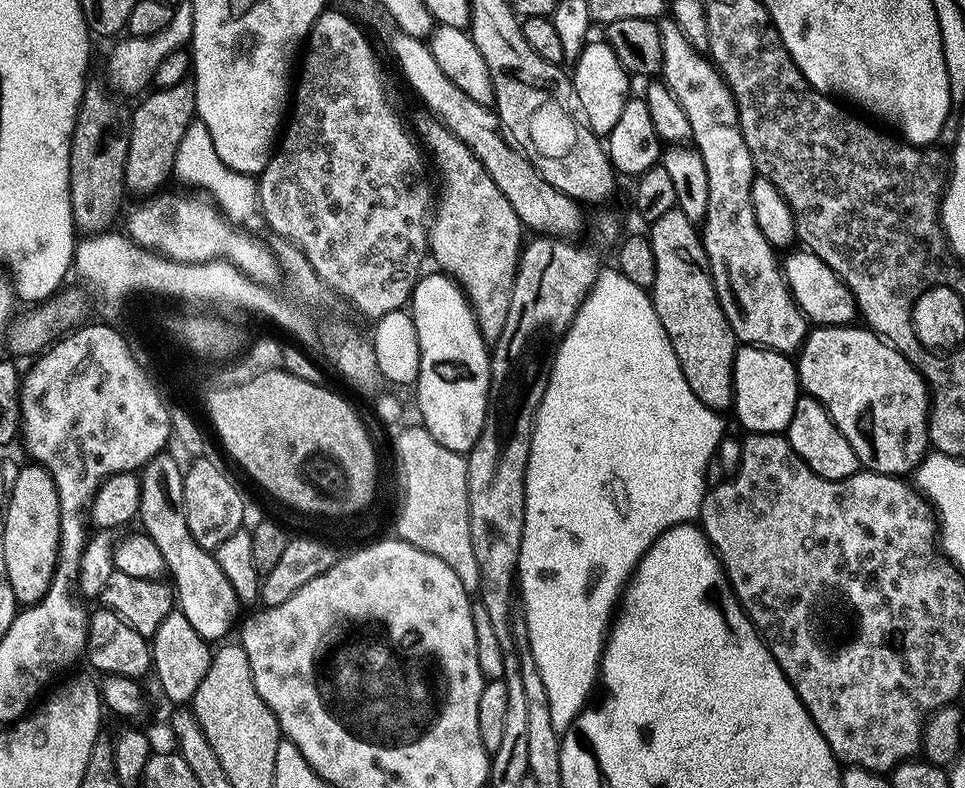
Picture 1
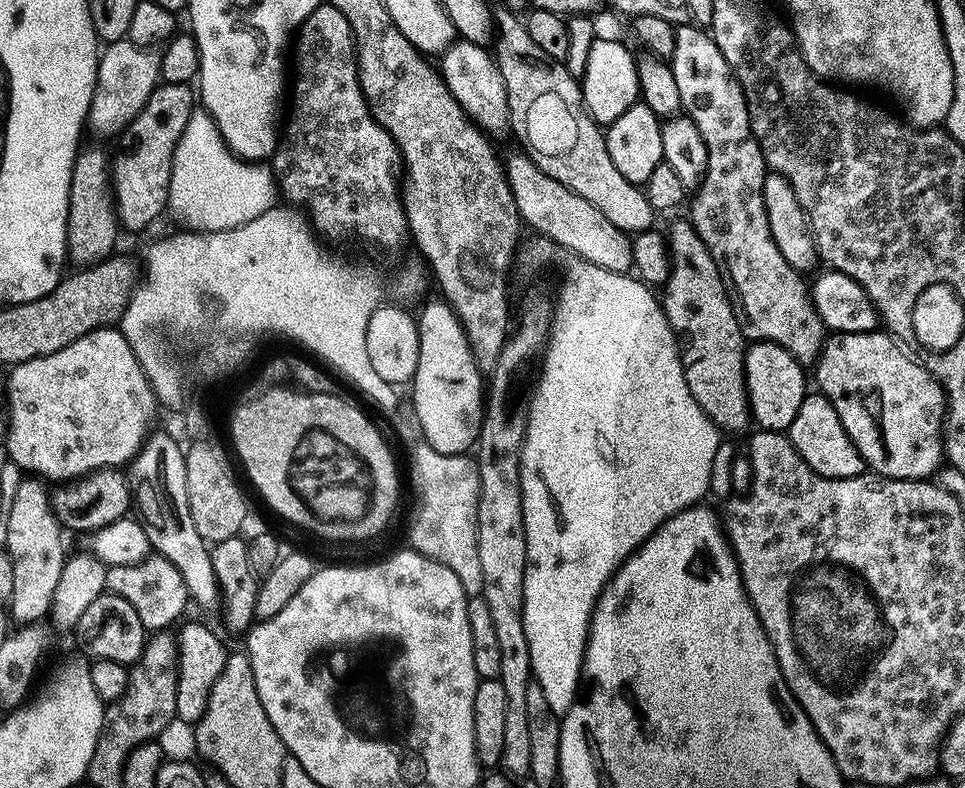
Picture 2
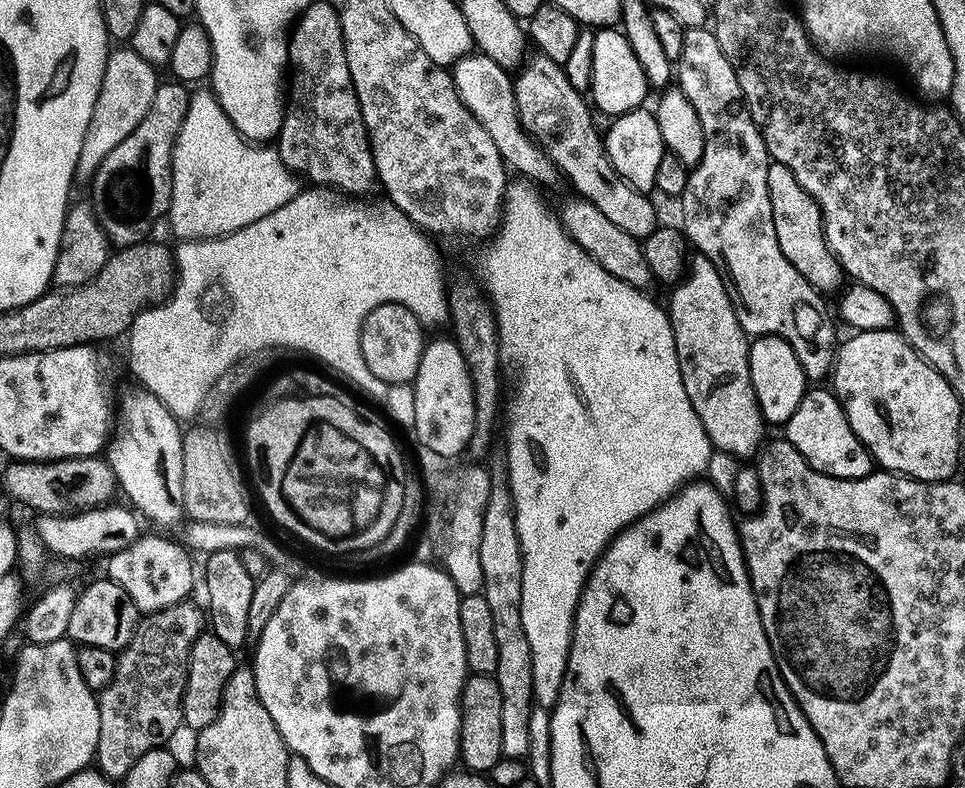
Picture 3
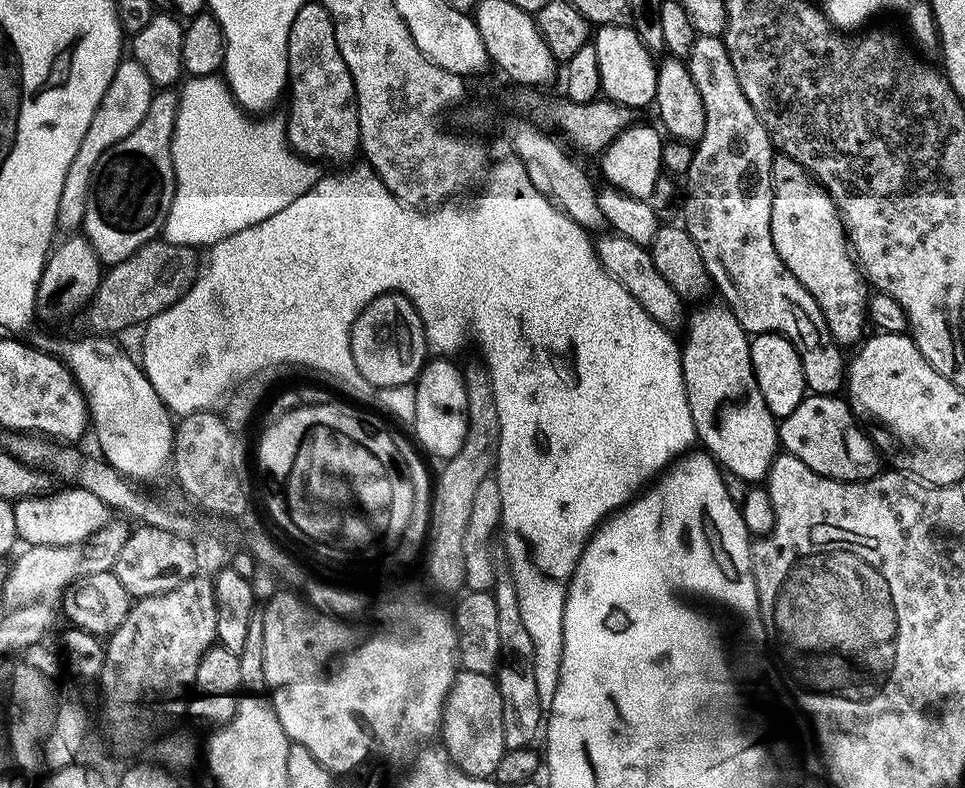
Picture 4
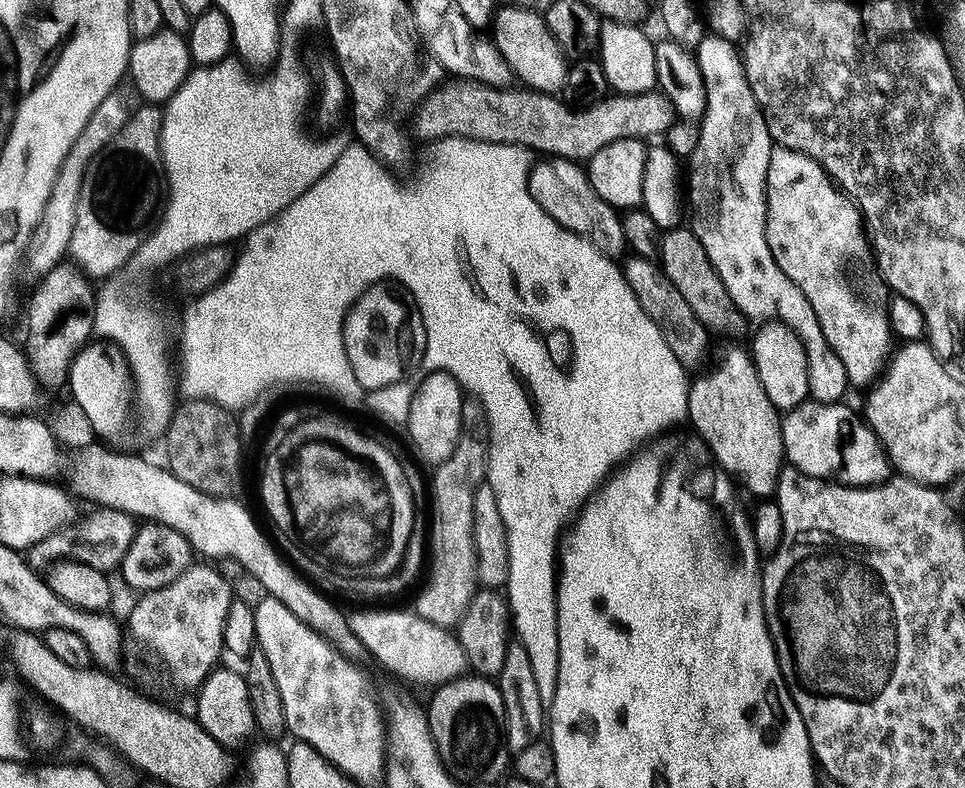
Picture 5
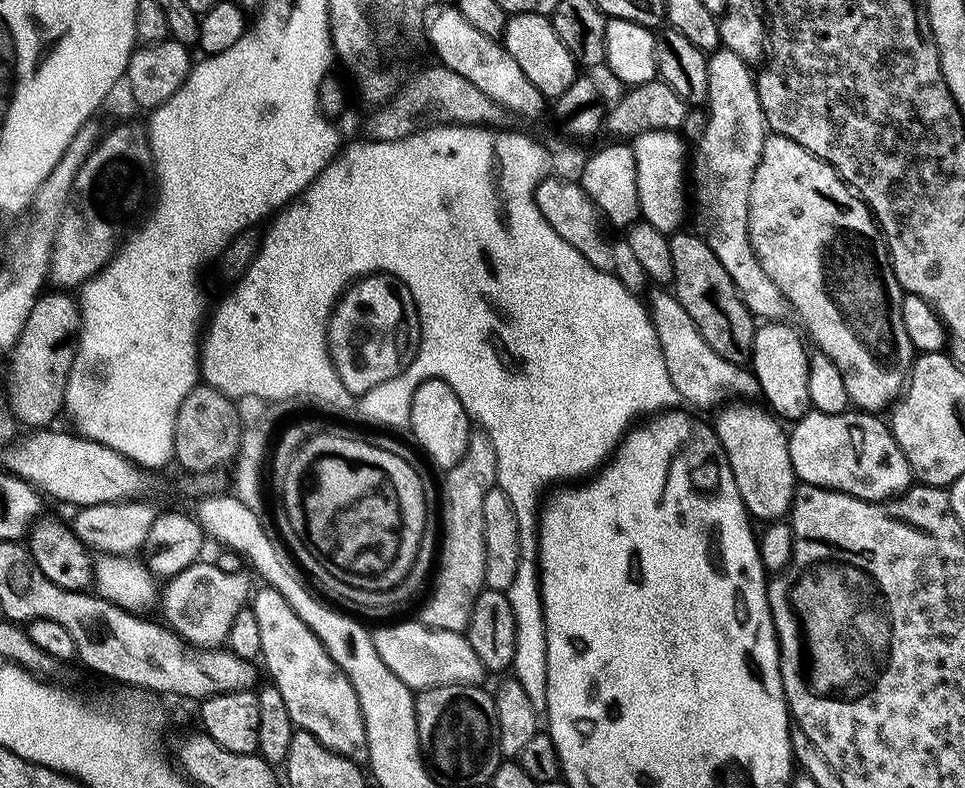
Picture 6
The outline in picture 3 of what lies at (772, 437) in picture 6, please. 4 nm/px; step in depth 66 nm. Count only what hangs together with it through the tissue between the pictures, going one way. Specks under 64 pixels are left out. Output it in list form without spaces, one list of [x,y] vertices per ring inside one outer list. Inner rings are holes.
[[[699,254],[693,257],[693,260],[691,257],[687,261],[684,279],[671,289],[672,297],[669,298],[668,304],[666,303],[678,354],[678,370],[682,374],[682,386],[686,386],[686,398],[690,398],[690,406],[694,406],[694,414],[698,414],[698,422],[702,422],[717,453],[755,457],[766,440],[766,421],[754,394],[754,382],[750,382],[750,337],[742,330],[738,314],[734,314],[730,294],[726,294],[726,286],[722,286],[722,278],[718,278],[714,262]]]

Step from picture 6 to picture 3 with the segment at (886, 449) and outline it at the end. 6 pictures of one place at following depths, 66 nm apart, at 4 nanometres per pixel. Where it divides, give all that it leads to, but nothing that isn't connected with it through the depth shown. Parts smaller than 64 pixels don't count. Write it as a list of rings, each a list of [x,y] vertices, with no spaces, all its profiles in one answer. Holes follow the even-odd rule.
[[[812,386],[805,391],[802,402],[798,402],[798,410],[790,414],[787,424],[783,425],[783,435],[818,470],[834,478],[866,478],[874,470],[874,461],[866,446],[850,430],[850,422],[838,402],[836,393],[824,386]]]

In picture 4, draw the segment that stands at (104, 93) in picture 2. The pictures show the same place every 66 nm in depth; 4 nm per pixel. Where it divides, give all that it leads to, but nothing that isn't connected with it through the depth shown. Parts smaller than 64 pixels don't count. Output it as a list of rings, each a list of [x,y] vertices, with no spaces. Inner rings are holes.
[[[131,58],[121,59],[118,70],[114,70],[114,78],[110,78],[110,86],[106,86],[106,94],[102,94],[102,102],[98,102],[98,110],[94,110],[94,118],[90,118],[90,127],[82,137],[78,151],[70,162],[70,170],[66,170],[66,182],[62,182],[62,196],[58,198],[58,212],[56,226],[61,233],[74,234],[84,226],[86,214],[86,194],[90,194],[90,178],[94,178],[94,166],[98,166],[98,158],[110,150],[126,134],[133,132],[146,115],[146,109],[154,95],[154,85],[138,66],[138,62]]]

